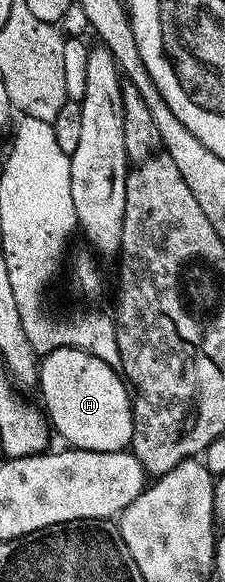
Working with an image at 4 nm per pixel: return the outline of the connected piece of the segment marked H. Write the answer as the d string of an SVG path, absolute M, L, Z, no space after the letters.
M54 349L41 358L38 370L38 384L41 404L52 426L53 432L63 437L67 446L88 451L120 451L129 446L134 430L134 410L132 393L119 370L108 367L96 355L85 353L83 349Z

